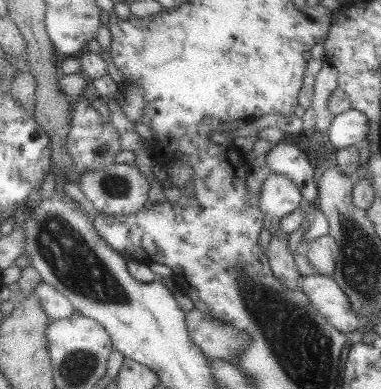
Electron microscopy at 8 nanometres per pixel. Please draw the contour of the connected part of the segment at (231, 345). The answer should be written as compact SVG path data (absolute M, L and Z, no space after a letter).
M192 309L184 314L190 337L206 359L232 362L249 344L249 337L230 324L222 323L202 311Z

